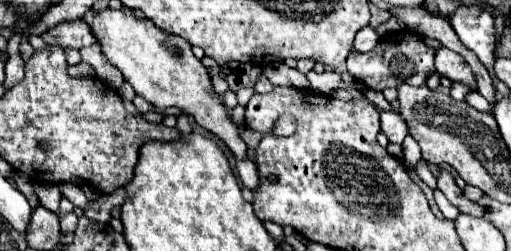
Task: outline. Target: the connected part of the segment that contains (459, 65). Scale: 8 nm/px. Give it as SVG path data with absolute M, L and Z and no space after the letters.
M437 48L435 50L435 66L441 76L447 76L451 82L465 82L475 90L475 80L471 74L471 68L463 60L461 54L449 50L449 48Z

